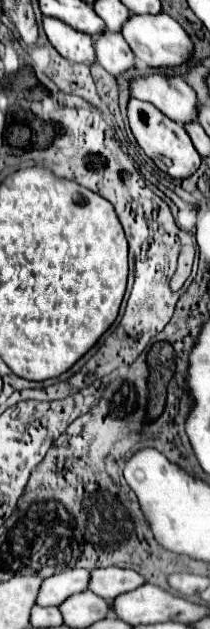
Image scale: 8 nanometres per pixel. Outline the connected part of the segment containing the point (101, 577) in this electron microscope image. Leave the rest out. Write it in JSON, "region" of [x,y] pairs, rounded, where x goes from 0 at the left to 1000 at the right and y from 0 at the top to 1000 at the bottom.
{"region":[[[452,903],[433,906],[424,916],[424,932],[414,938],[452,941],[462,948],[500,951],[500,954],[538,954],[548,948],[643,938],[652,932],[671,932],[690,922],[671,913],[652,913],[643,906],[605,906],[605,903]]]}

